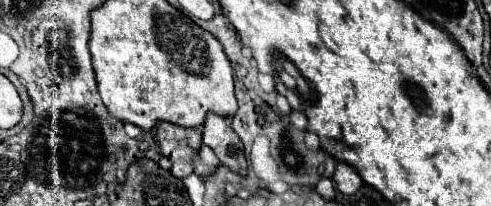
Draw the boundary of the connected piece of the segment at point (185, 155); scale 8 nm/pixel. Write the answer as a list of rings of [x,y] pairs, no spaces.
[[[159,121],[155,125],[155,143],[159,145],[161,153],[173,163],[171,173],[175,177],[187,177],[193,173],[193,155],[201,147],[199,131]]]

